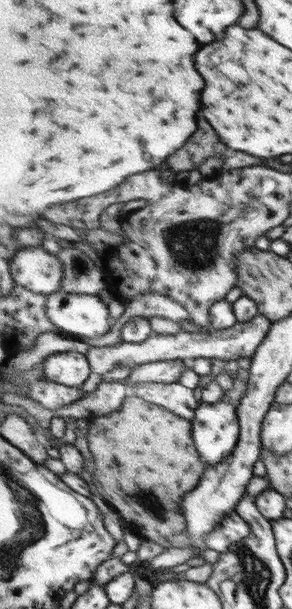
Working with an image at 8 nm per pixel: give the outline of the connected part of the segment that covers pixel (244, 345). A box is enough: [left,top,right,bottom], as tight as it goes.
[87,314,272,374]

